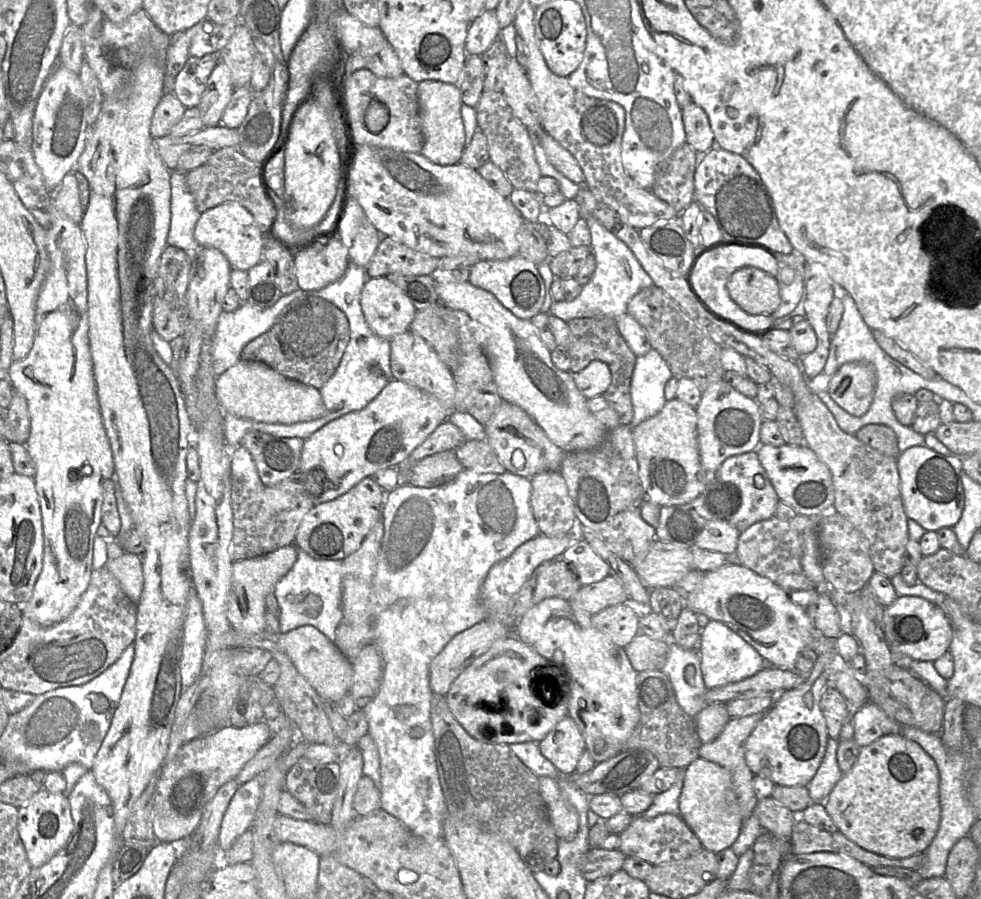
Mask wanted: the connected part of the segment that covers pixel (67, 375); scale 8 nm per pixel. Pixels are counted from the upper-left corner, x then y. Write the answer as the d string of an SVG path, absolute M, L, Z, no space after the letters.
M51 204L52 221L49 227L45 228L46 249L50 257L51 267L40 288L35 313L35 336L33 346L28 355L21 360L13 360L9 371L8 379L14 391L23 395L27 402L30 418L30 434L25 442L27 450L35 462L36 473L33 477L35 489L38 495L40 512L43 527L43 561L41 572L35 582L30 599L21 605L22 616L42 625L50 626L65 620L76 607L80 597L87 589L92 572L93 544L98 526L101 524L101 507L103 502L103 483L112 479L115 474L112 452L109 441L106 437L105 428L100 413L99 403L96 395L92 358L89 343L88 324L88 289L87 272L85 264L86 244L79 223L70 220L54 204Z

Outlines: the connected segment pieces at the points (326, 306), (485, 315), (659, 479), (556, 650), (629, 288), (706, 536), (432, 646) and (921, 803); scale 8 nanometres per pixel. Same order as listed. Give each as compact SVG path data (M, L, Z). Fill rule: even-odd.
M301 296L283 308L267 332L242 349L240 359L263 362L289 379L320 389L338 368L349 339L349 322L343 311L321 297Z
M436 269L430 274L436 279L435 288L439 302L444 306L462 310L472 322L472 332L488 358L498 393L503 399L523 409L544 431L549 440L564 452L587 451L597 447L608 429L590 412L588 399L577 389L573 374L558 369L552 362L551 351L540 339L530 320L516 317L490 292L473 286L470 282L451 281L445 272Z
M674 398L662 410L631 427L638 462L638 473L646 500L662 506L688 503L700 495L713 474L701 465L696 409Z
M555 596L542 600L540 603L529 609L516 623L516 630L514 633L516 637L522 640L524 643L532 647L537 653L539 653L544 658L555 663L560 667L560 670L564 674L565 682L561 684L564 688L569 684L570 686L570 701L569 701L569 715L574 719L574 721L579 726L582 735L585 739L585 747L589 751L591 757L596 763L604 762L617 754L621 753L623 750L624 743L629 739L633 730L637 726L640 720L640 711L638 707L638 697L637 697L637 675L638 672L632 667L626 652L623 647L615 645L606 635L601 633L596 629L591 621L592 616L584 613L583 611L576 611L569 600L565 600L561 597Z
M600 223L598 228L589 225L589 230L591 234L590 250L596 260L592 278L582 286L580 294L573 301L553 301L550 307L550 314L565 322L575 318L609 317L616 319L626 313L627 304L635 294L654 285L651 277L623 241Z
M712 520L697 536L695 547L720 553L733 553L736 552L740 533L727 521Z
M465 468L454 479L452 479L450 482L443 484L441 486L425 488L425 487L413 486L410 484L402 484L402 485L399 485L394 490L392 490L391 492L388 492L387 495L385 496L385 501L382 508L382 522L384 526L384 532L383 532L383 537L382 537L380 547L378 550L376 568L375 568L373 579L372 579L371 593L370 593L372 614L373 614L374 627L375 627L374 644L375 646L379 648L379 651L380 651L380 655L383 662L383 674L382 674L382 680L381 680L379 690L377 694L375 695L375 697L362 710L357 710L357 711L362 711L364 713L368 721L369 729L368 729L368 733L362 736L358 740L356 746L360 749L362 753L362 757L363 757L363 775L371 778L374 781L375 785L380 789L381 809L386 811L390 815L394 816L395 818L399 819L411 831L413 835L423 838L425 840L437 840L441 838L444 839L443 823L444 823L445 818L449 814L447 802L445 800L442 787L440 784L440 780L439 780L439 774L437 770L436 758L435 758L435 752L434 752L434 736L433 736L433 731L432 731L431 718L430 718L430 708L431 708L433 692L429 684L429 667L432 660L443 650L443 648L451 641L451 639L455 635L467 629L470 629L475 624L478 624L481 621L484 621L485 619L488 618L486 610L481 603L480 590L491 567L495 565L496 563L498 563L499 561L502 561L508 558L520 545L522 545L526 541L540 535L540 530L538 528L538 525L532 513L532 509L530 505L530 496L531 496L530 478L522 477L520 475L516 475L508 471L505 471L502 474L494 474L494 473L478 472L472 469L465 469Z
M901 733L882 736L861 748L855 764L831 790L824 802L838 831L860 848L874 854L905 859L925 852L940 825L939 772L934 760Z

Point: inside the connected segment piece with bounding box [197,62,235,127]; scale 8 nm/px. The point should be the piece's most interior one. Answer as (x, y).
(218, 91)

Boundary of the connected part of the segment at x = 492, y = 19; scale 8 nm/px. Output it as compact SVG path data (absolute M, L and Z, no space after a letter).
M495 10L483 12L471 22L465 43L467 55L482 55L500 37Z

